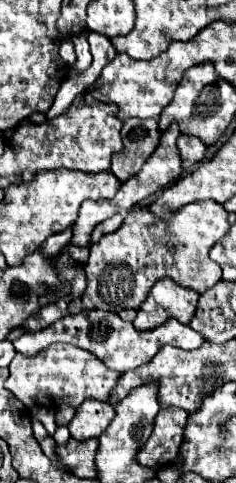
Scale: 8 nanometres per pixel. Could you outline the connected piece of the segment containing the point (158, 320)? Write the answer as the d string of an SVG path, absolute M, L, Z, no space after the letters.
M161 279L161 283L155 283L149 299L145 299L137 311L133 325L139 331L149 331L163 325L171 317L187 325L195 315L197 299L197 291L175 287L175 283L169 283L169 279Z

